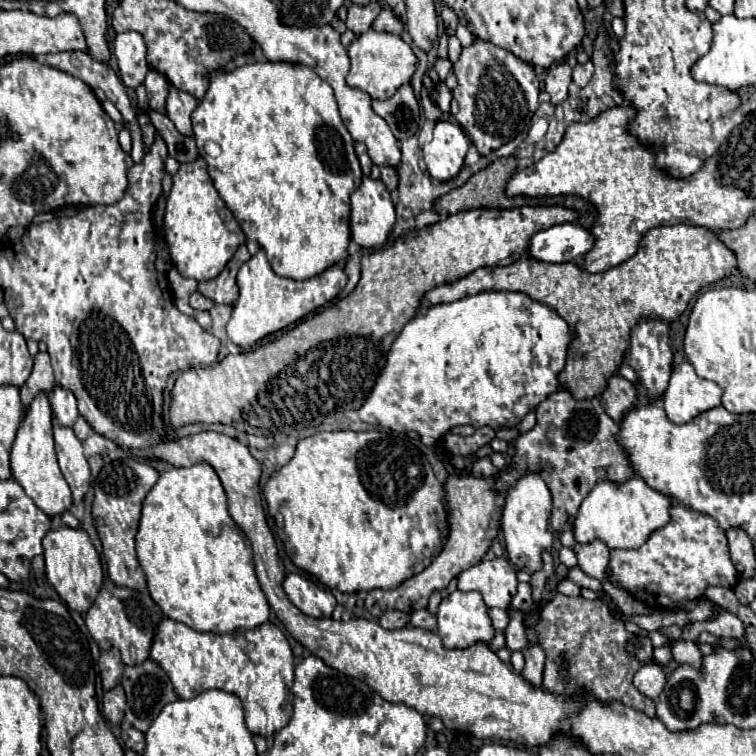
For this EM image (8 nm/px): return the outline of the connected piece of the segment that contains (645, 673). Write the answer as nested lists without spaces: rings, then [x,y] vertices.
[[[647,663],[643,665],[633,679],[633,685],[637,687],[637,691],[649,699],[657,699],[661,689],[665,687],[665,673],[661,671],[661,667],[657,663]]]

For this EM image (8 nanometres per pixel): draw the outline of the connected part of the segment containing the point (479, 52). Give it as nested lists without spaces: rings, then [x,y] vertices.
[[[475,39],[461,51],[459,61],[453,63],[453,71],[457,87],[453,89],[451,117],[469,133],[481,155],[489,155],[527,129],[539,107],[539,79],[531,63],[521,61],[511,51],[495,47],[489,41]]]

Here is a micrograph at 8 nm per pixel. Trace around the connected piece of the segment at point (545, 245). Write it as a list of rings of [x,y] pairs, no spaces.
[[[565,223],[535,233],[529,243],[529,253],[543,263],[569,263],[581,259],[591,247],[593,237],[587,229]]]

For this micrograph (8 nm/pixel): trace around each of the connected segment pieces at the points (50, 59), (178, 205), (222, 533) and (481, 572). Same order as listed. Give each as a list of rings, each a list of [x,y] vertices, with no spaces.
[[[59,51],[59,53],[49,53],[46,55],[32,55],[26,53],[18,53],[21,57],[29,56],[37,59],[37,61],[41,61],[41,63],[45,63],[45,65],[51,65],[51,67],[55,67],[55,69],[59,69],[59,71],[65,71],[65,73],[69,73],[69,75],[73,75],[73,77],[79,77],[81,81],[85,81],[91,89],[95,89],[95,87],[99,87],[99,89],[103,89],[105,91],[105,95],[107,95],[107,99],[121,111],[121,115],[123,115],[123,119],[125,119],[125,123],[129,125],[129,129],[131,129],[131,139],[133,139],[133,151],[131,151],[131,157],[133,157],[133,161],[137,163],[137,161],[143,161],[143,141],[141,141],[141,129],[137,129],[137,121],[135,121],[135,109],[131,107],[131,103],[129,103],[129,97],[125,95],[125,89],[123,89],[123,85],[121,85],[121,81],[119,81],[119,77],[115,75],[115,71],[109,67],[109,65],[105,65],[105,63],[99,63],[99,61],[95,61],[95,59],[91,59],[87,53],[83,53],[83,51]]]
[[[197,157],[197,161],[181,163],[179,171],[173,175],[173,189],[165,209],[165,241],[171,261],[179,273],[195,281],[209,281],[217,277],[237,247],[247,243],[233,213],[215,191],[213,181],[207,175],[207,163],[201,157]]]
[[[207,463],[193,467],[175,467],[159,475],[153,489],[143,501],[139,533],[135,537],[137,557],[147,575],[147,587],[163,615],[185,623],[195,631],[233,633],[237,629],[255,629],[269,619],[269,603],[255,577],[253,553],[249,539],[233,527],[227,513],[227,499],[215,469]]]
[[[505,557],[479,561],[459,575],[459,591],[479,591],[487,607],[507,609],[517,593],[517,577],[513,565]]]

